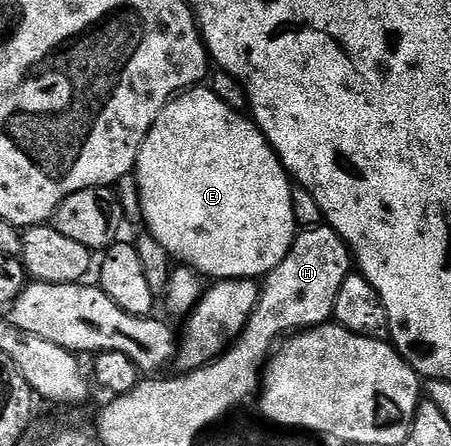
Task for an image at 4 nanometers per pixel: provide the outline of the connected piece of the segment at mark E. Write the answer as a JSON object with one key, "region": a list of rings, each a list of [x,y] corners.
{"region":[[[198,85],[191,87],[187,91],[174,95],[169,100],[169,104],[162,109],[155,125],[147,133],[147,137],[141,146],[141,152],[137,154],[135,178],[137,189],[141,192],[141,218],[144,226],[149,226],[146,227],[148,234],[153,235],[155,241],[159,241],[159,245],[163,245],[163,249],[167,249],[169,256],[176,260],[178,264],[193,268],[202,277],[210,275],[210,280],[260,280],[270,271],[276,269],[283,261],[283,257],[287,257],[294,239],[299,234],[295,213],[291,205],[291,193],[294,184],[291,182],[289,172],[281,164],[281,158],[277,156],[272,145],[265,140],[265,134],[259,130],[252,118],[248,114],[231,109],[231,105],[223,105],[223,101],[219,101],[219,97],[215,97],[212,86]]]}

